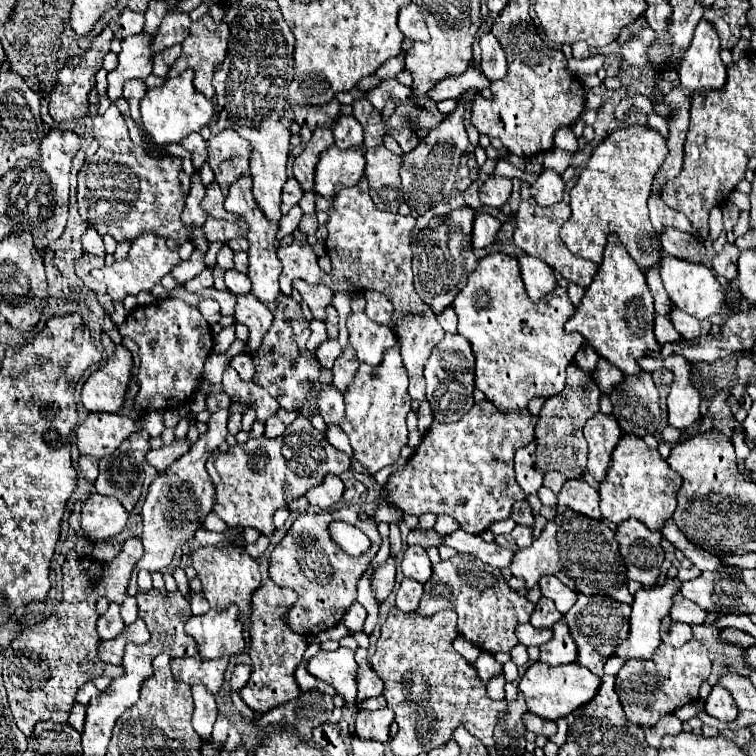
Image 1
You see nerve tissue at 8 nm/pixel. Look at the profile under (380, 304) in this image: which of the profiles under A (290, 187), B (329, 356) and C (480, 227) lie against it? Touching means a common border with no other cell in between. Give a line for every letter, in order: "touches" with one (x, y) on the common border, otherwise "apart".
A: apart
B: apart
C: apart

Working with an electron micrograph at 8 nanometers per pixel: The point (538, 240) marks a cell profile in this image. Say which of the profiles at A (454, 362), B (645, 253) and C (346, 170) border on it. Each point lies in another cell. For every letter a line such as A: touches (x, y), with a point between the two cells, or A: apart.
A: apart
B: touches (566, 245)
C: apart

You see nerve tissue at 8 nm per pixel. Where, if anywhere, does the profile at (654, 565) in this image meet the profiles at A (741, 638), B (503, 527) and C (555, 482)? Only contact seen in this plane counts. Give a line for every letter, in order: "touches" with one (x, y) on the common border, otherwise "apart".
A: apart
B: apart
C: apart

